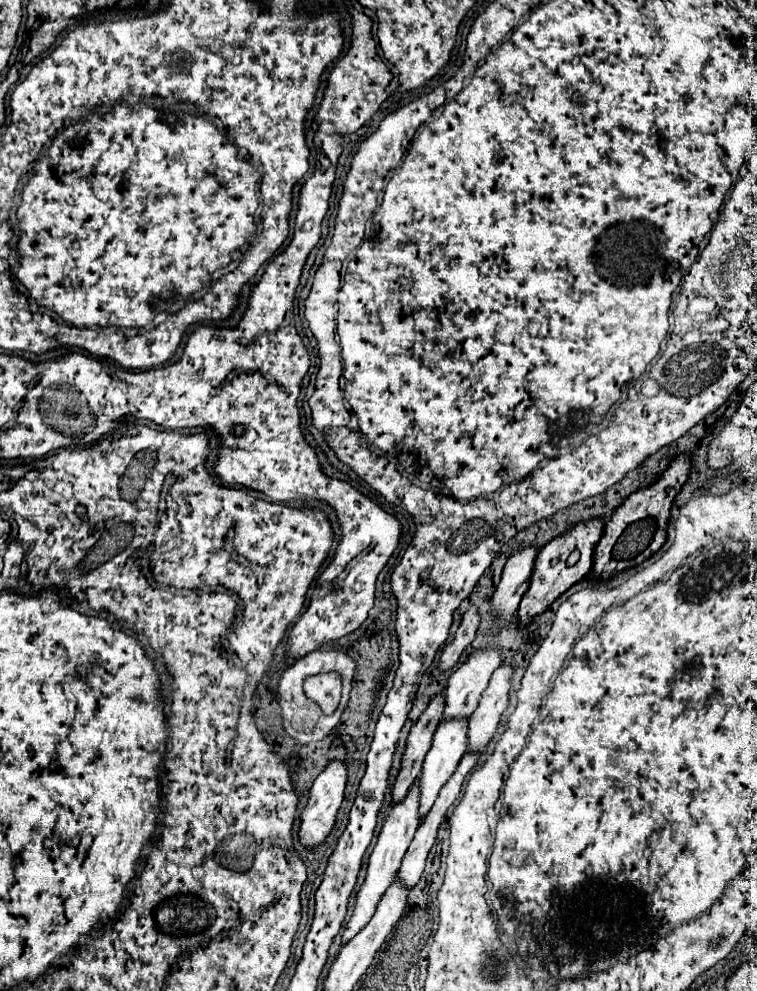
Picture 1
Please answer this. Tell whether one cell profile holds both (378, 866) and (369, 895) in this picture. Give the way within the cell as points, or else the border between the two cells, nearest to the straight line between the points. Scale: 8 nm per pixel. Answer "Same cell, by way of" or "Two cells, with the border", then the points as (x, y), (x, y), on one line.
Same cell, by way of (376, 880)

